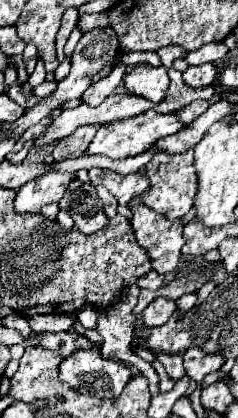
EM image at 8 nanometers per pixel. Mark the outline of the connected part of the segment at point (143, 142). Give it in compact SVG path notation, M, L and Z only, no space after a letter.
M149 110L149 112L143 112L141 116L101 126L97 130L93 142L89 144L87 154L101 154L101 156L107 156L107 158L113 158L113 160L127 158L127 156L137 156L137 154L145 152L147 148L151 148L151 144L157 142L159 138L163 138L167 134L175 134L181 128L185 128L185 126L179 122L179 118L175 114L157 114L157 112Z

